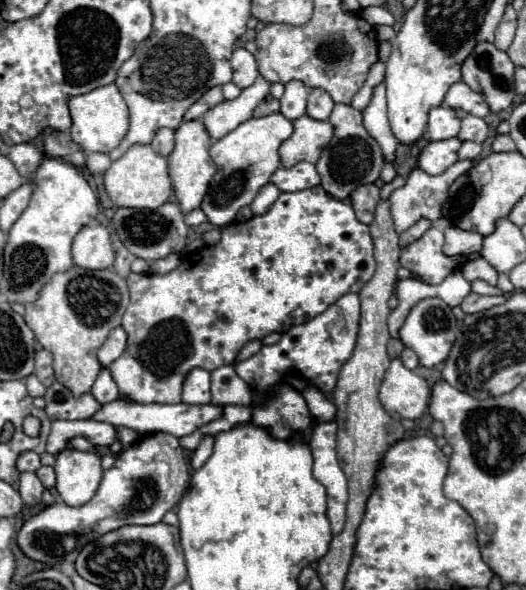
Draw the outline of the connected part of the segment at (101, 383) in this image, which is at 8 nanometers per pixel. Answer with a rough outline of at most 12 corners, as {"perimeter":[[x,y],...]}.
{"perimeter":[[104,368],[92,386],[92,396],[112,402],[120,396],[110,372]]}

